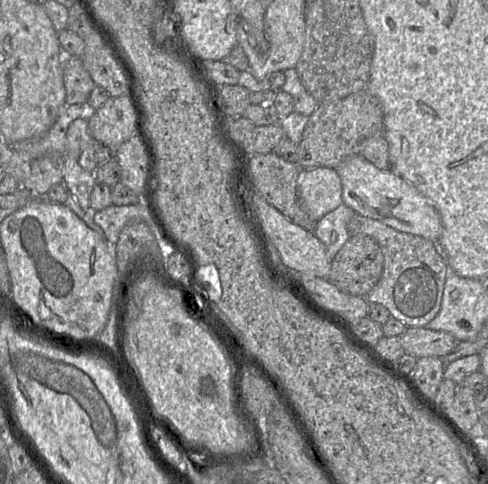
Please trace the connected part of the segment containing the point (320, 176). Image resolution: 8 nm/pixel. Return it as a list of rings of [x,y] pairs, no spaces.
[[[333,168],[300,169],[297,194],[302,209],[315,222],[343,203],[341,179]]]

